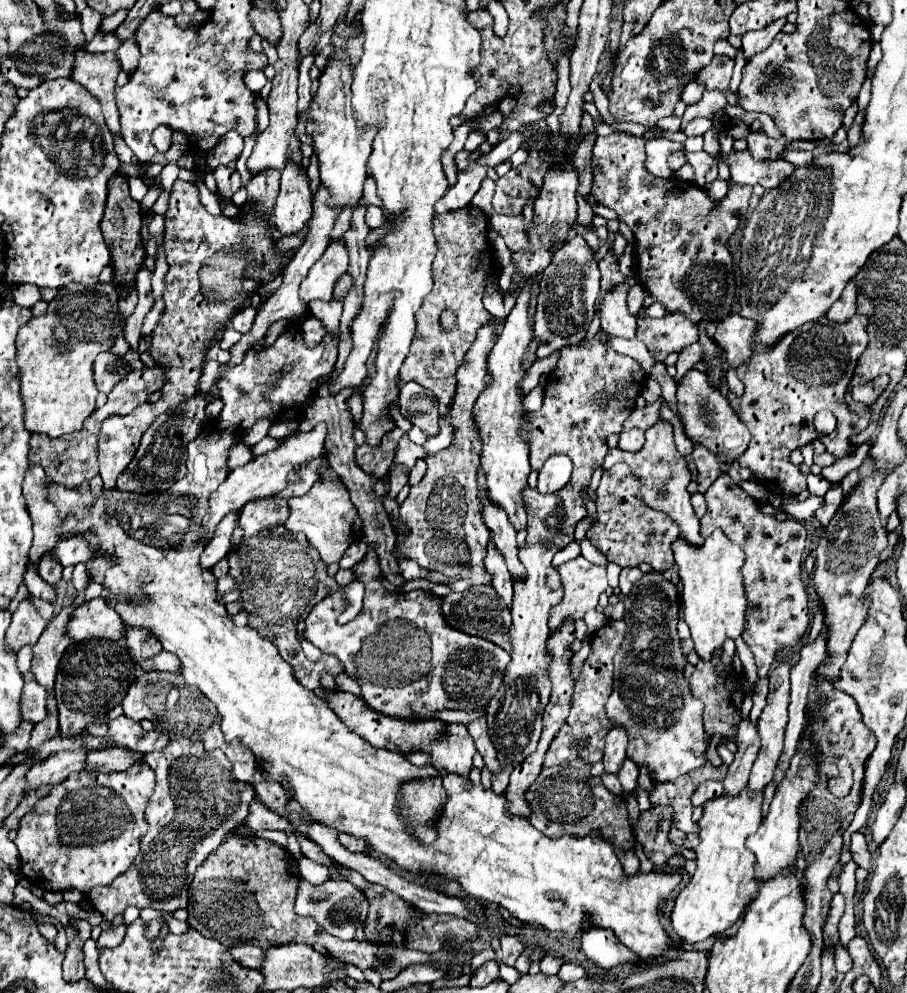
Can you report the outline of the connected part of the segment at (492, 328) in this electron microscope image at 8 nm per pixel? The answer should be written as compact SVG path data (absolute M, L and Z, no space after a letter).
M492 318L490 324L478 330L478 338L466 352L466 362L456 372L458 388L450 406L452 424L456 428L454 440L446 450L440 450L426 458L428 472L420 484L410 488L408 498L400 504L398 522L406 524L406 532L398 534L396 550L402 558L416 560L422 568L442 572L448 578L470 578L472 584L490 584L490 576L484 570L484 556L490 538L490 530L486 528L484 518L480 516L480 500L478 500L478 484L476 484L476 468L480 464L478 448L480 448L480 432L474 420L474 400L484 388L486 376L486 356L494 346L496 328L500 320Z

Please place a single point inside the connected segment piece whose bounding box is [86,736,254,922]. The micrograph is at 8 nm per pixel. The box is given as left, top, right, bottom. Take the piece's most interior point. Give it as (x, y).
(211, 803)

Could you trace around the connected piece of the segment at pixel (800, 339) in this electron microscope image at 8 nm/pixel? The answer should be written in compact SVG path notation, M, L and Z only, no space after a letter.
M854 314L848 322L832 322L826 316L822 320L812 320L782 336L770 348L758 346L752 358L738 368L738 378L744 382L744 396L740 406L740 418L746 422L752 440L750 448L738 458L742 466L748 466L770 492L800 494L806 490L805 476L798 466L790 464L790 452L806 446L808 442L820 438L820 432L814 428L814 416L820 410L830 410L838 424L832 434L828 434L828 450L836 460L852 456L854 444L850 438L858 430L858 416L848 408L844 396L852 380L856 360L866 350L868 332L866 316Z

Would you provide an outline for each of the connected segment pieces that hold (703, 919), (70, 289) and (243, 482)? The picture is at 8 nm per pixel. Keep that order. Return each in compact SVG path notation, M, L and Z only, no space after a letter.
M748 786L738 796L724 792L714 800L706 800L704 814L698 822L700 844L696 846L696 872L678 894L672 910L672 926L684 942L696 944L728 930L754 900L760 882L754 874L756 856L746 850L746 836L756 832L762 822L762 800L764 790L752 792Z
M98 282L94 288L82 288L82 284L68 284L60 288L56 298L48 302L48 312L32 318L16 338L18 366L20 366L20 392L26 408L26 430L44 432L50 438L58 438L82 428L82 422L96 410L98 388L94 388L94 360L100 352L114 346L114 340L124 332L124 320L118 312L120 292L114 282Z
M316 424L310 432L296 430L296 432L290 432L288 436L284 436L276 450L254 456L248 464L234 468L228 474L228 478L218 486L218 490L210 496L210 508L208 508L208 514L202 520L202 532L208 534L208 540L212 538L212 532L218 526L218 522L228 512L240 510L246 502L250 502L254 498L260 498L260 496L268 498L268 496L284 490L286 484L288 484L288 474L294 472L296 466L304 466L306 462L320 456L322 448L324 448L324 440L326 440L326 424Z

